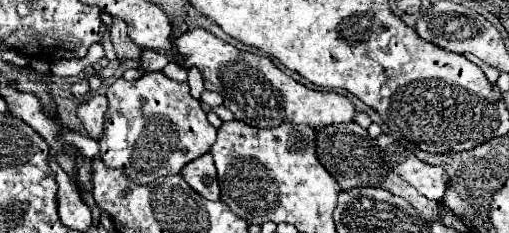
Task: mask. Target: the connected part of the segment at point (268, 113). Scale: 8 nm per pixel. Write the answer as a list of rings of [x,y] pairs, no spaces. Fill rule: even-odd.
[[[191,29],[177,39],[173,39],[173,45],[177,47],[177,55],[183,61],[175,61],[187,71],[191,67],[197,67],[203,75],[205,89],[219,93],[225,99],[225,107],[233,111],[235,119],[253,125],[253,127],[277,127],[281,123],[305,123],[315,129],[333,125],[333,123],[345,123],[351,121],[355,115],[355,107],[351,101],[341,93],[321,93],[313,91],[289,75],[285,75],[281,69],[277,69],[269,57],[255,55],[247,51],[239,51],[237,47],[217,39],[207,29]]]

